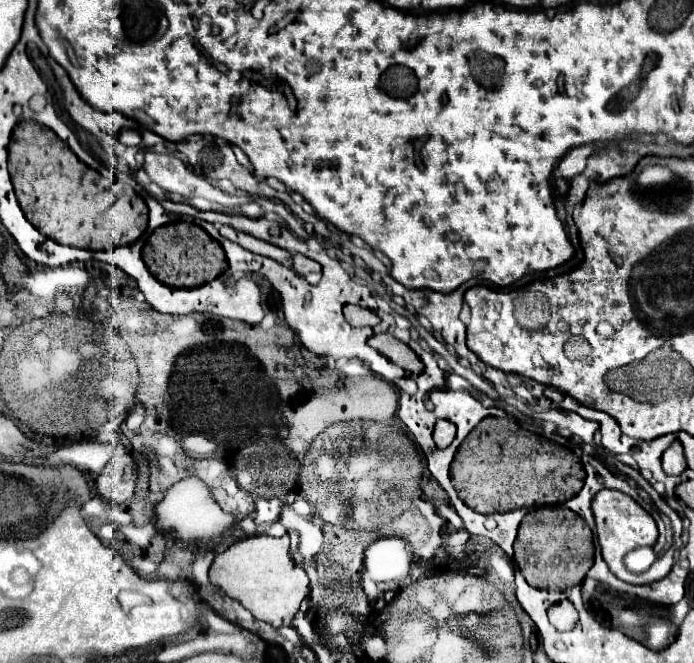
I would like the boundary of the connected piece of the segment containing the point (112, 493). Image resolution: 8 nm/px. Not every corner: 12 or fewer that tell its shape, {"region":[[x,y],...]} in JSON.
{"region":[[123,445],[97,477],[103,499],[125,503],[135,481],[123,479],[131,455]]}

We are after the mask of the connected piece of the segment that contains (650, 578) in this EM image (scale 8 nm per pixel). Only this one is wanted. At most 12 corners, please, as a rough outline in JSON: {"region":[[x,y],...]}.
{"region":[[673,551],[657,559],[649,571],[627,575],[625,583],[647,585],[663,579],[673,567]]}

